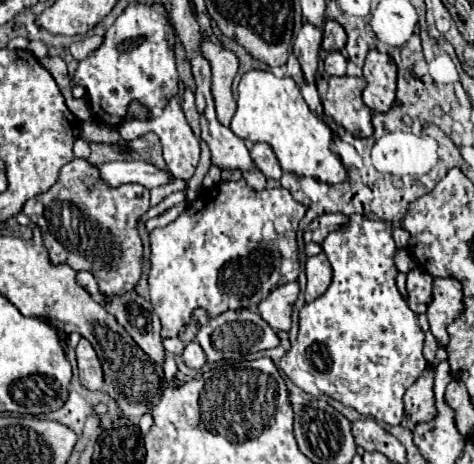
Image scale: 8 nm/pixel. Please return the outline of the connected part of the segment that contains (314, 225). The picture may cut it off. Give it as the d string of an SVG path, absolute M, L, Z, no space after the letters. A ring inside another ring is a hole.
M330 213L330 215L320 215L320 217L316 217L306 229L304 229L304 243L310 243L310 241L314 241L314 243L318 243L318 245L322 245L322 241L326 239L326 235L330 233L330 231L336 231L338 227L342 227L342 225L346 225L348 223L348 217L344 217L342 213Z

